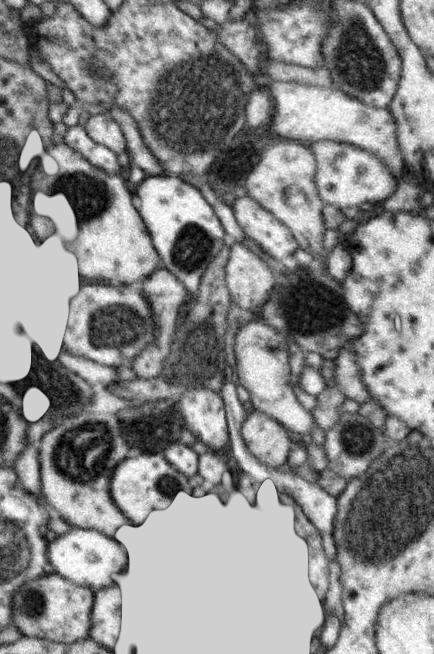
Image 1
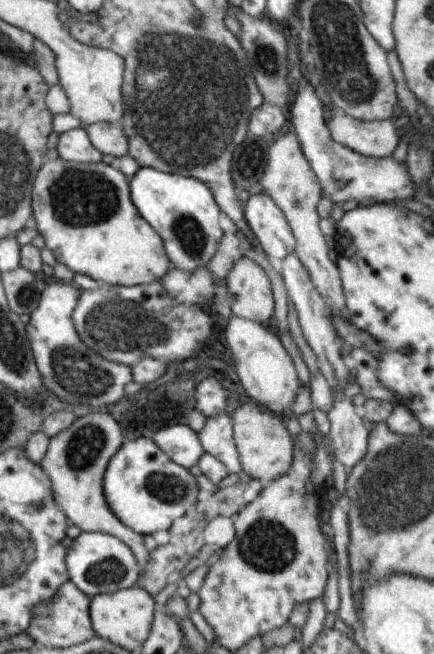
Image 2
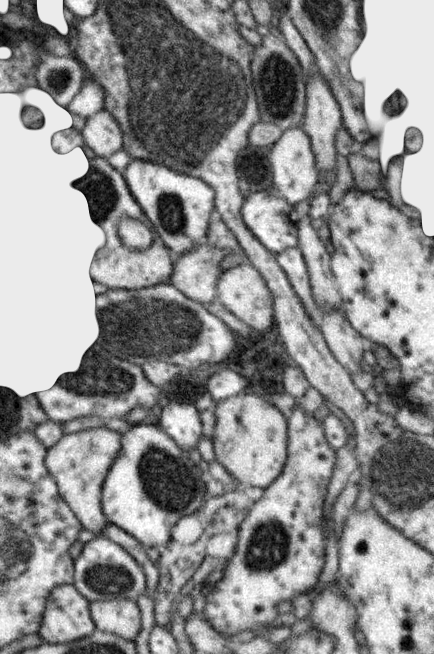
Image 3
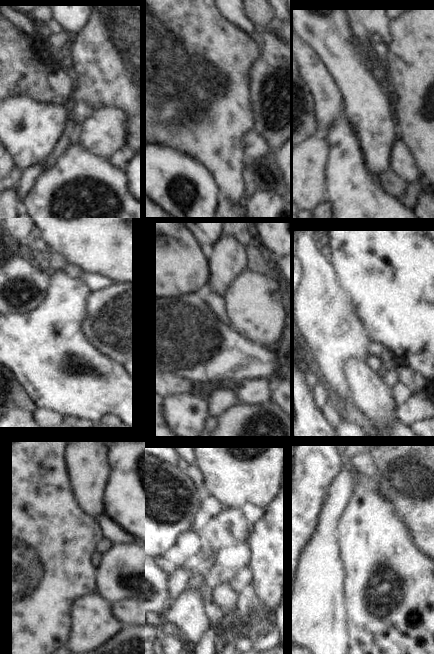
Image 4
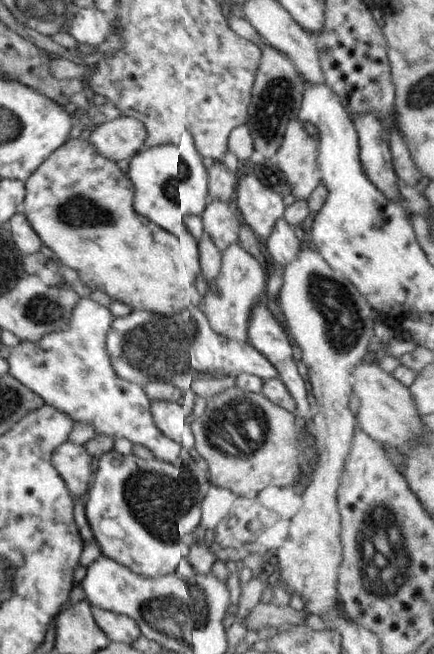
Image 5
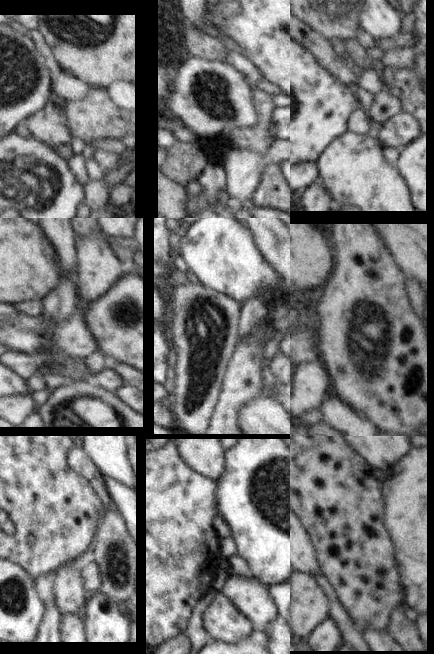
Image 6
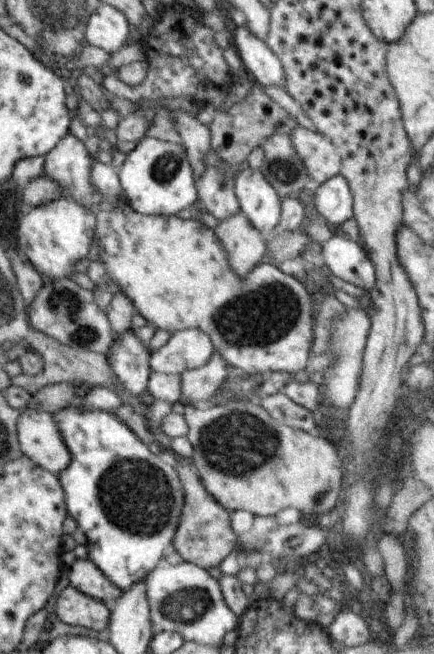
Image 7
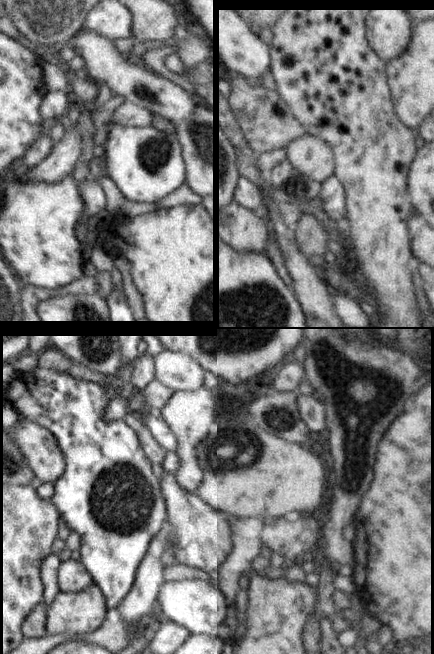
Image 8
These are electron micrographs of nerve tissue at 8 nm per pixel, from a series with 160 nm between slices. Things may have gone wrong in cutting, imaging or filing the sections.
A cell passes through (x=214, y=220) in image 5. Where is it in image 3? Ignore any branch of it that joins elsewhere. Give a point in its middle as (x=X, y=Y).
(x=195, y=276)

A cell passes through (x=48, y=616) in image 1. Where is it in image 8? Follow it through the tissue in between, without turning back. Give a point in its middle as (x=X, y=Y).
(x=70, y=612)

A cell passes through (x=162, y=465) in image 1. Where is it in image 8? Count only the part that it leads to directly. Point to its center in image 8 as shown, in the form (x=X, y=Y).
(x=107, y=488)

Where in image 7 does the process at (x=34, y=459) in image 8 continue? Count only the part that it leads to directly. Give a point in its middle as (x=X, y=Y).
(x=40, y=438)

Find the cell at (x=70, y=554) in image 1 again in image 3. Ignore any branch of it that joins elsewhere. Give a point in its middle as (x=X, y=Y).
(x=105, y=570)

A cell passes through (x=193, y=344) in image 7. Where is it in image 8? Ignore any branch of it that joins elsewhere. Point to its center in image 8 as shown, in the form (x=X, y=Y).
(x=179, y=372)

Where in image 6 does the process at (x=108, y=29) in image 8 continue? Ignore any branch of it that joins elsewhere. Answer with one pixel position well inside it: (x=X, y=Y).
(x=377, y=16)

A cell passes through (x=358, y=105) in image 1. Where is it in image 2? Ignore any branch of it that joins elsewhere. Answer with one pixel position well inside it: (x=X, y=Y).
(x=375, y=139)

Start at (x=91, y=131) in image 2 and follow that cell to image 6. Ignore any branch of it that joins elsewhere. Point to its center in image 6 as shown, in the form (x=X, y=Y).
(x=401, y=130)

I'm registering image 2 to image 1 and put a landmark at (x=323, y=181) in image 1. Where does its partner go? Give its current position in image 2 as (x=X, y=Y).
(x=318, y=178)

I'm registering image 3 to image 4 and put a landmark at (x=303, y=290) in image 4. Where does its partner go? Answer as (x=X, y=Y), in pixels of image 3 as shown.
(x=297, y=274)

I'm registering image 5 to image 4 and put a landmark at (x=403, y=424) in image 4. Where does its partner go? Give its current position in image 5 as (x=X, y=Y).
(x=397, y=396)

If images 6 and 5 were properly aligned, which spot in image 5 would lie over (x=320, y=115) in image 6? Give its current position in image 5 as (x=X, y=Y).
(x=32, y=131)

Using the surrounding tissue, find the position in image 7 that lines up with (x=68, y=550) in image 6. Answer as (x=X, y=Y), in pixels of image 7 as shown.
(x=223, y=130)

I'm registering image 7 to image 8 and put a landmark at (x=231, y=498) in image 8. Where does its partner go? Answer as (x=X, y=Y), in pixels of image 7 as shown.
(x=236, y=497)

